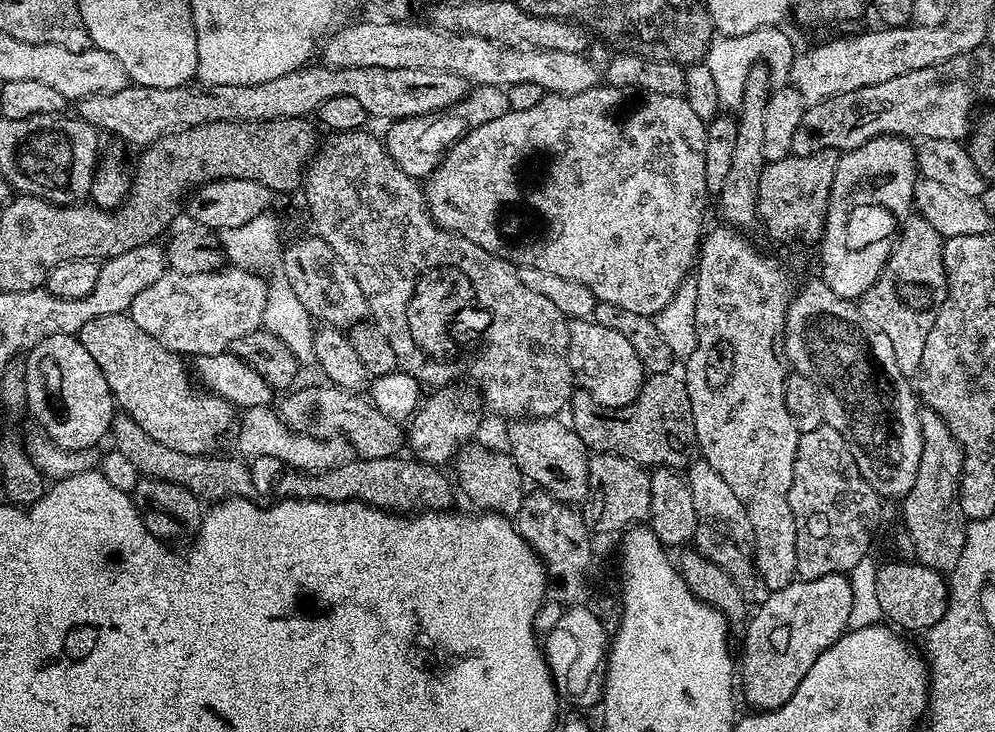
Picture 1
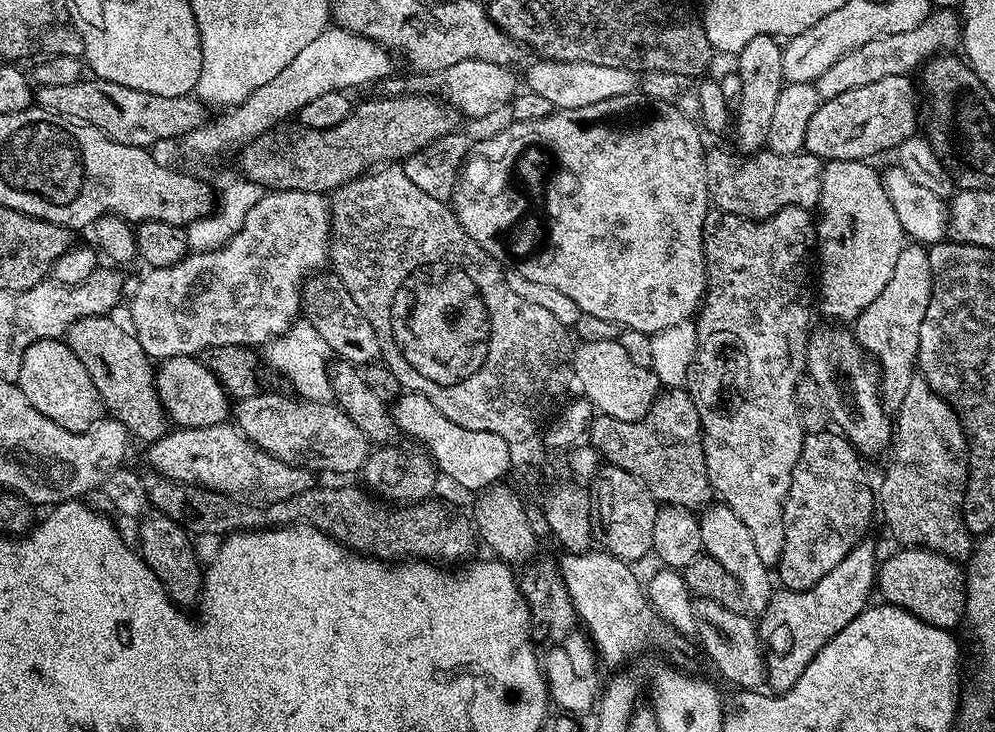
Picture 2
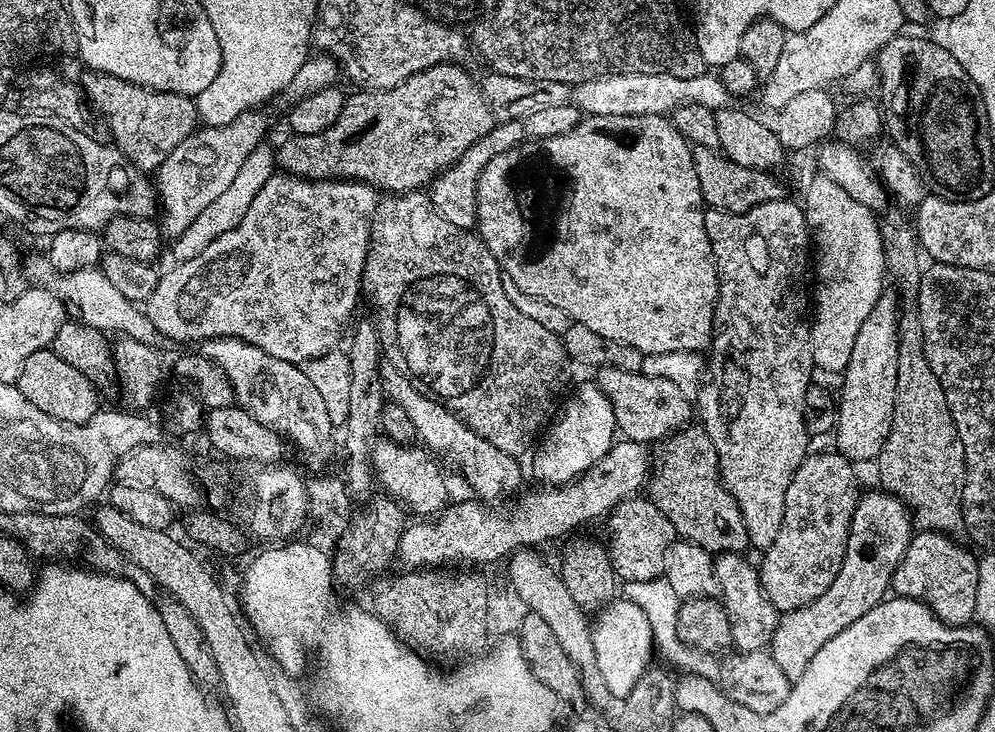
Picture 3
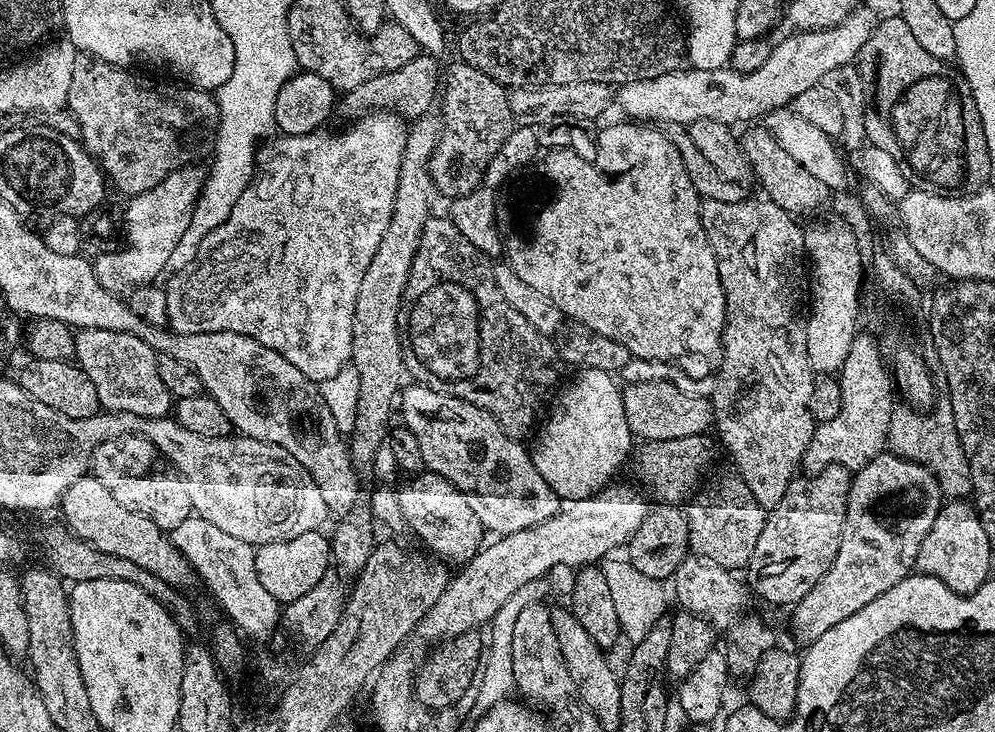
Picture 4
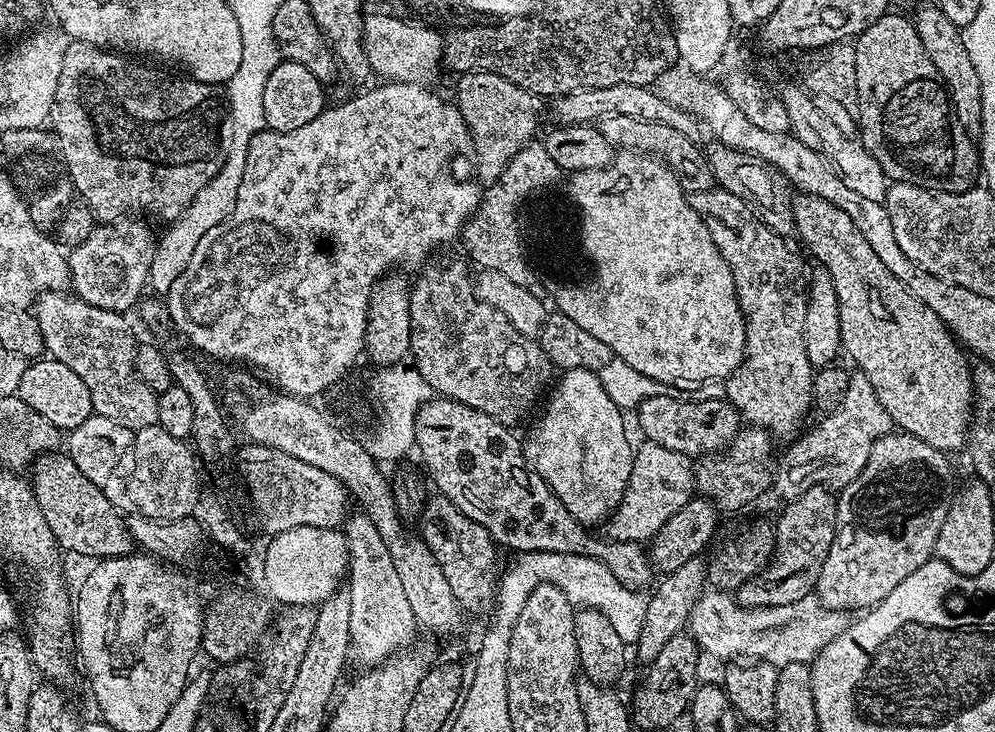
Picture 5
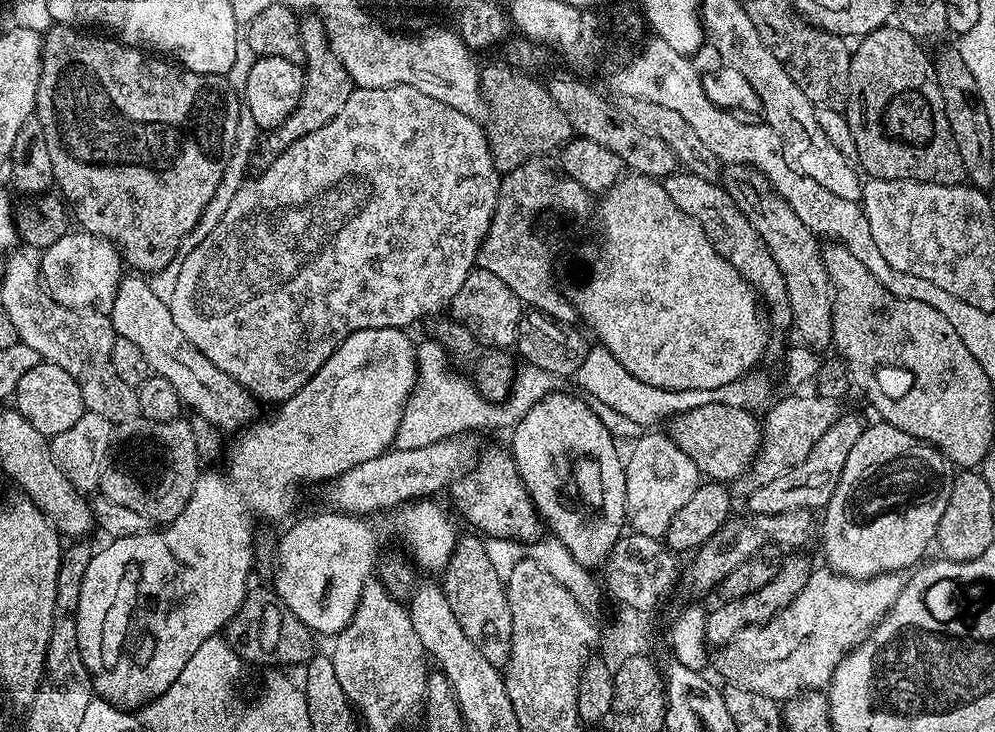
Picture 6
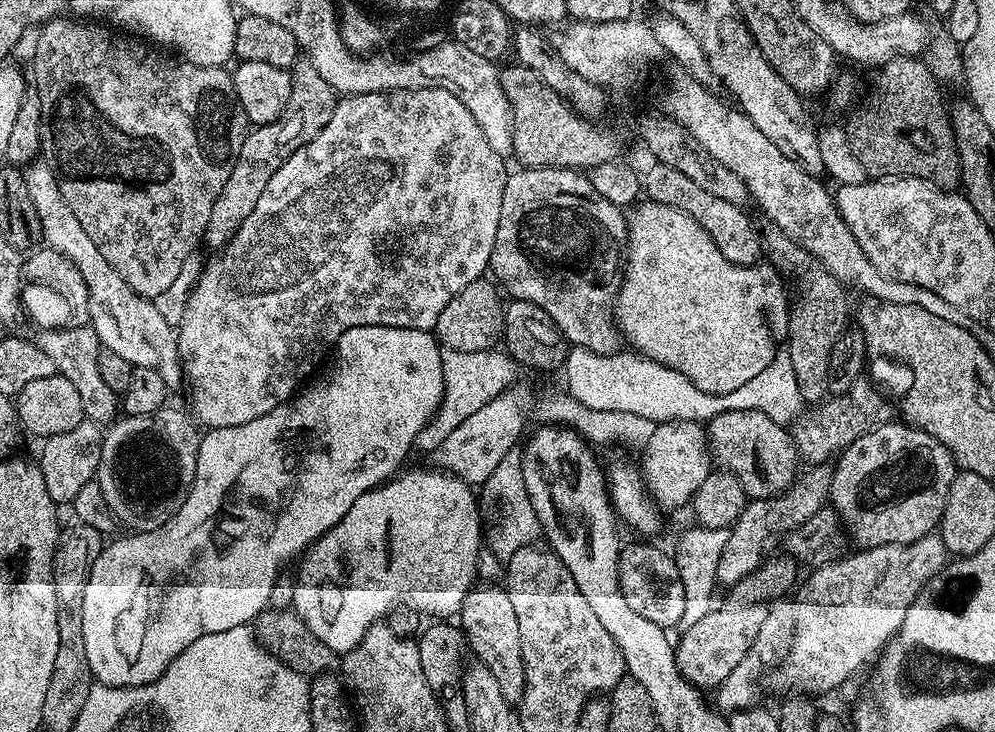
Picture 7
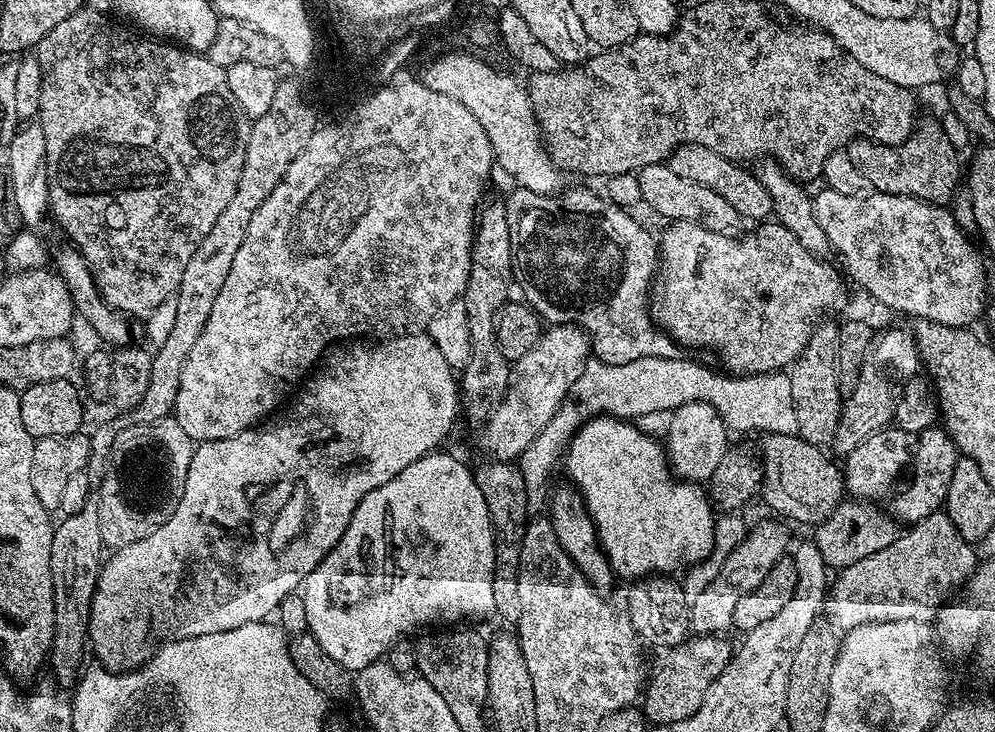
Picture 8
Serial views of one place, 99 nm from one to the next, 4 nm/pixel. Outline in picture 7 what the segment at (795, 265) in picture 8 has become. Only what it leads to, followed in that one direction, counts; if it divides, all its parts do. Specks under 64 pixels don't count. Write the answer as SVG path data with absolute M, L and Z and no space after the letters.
M651 202L641 203L636 210L637 212L633 216L629 215L627 217L628 246L626 249L626 263L614 309L616 326L620 329L621 337L633 353L644 356L648 360L653 360L670 370L678 370L678 374L690 378L690 382L694 382L694 386L698 386L698 390L702 390L706 394L725 396L731 392L736 392L738 386L746 386L746 382L750 382L750 378L762 374L762 370L766 370L766 366L770 366L770 362L774 362L777 352L781 351L782 345L787 341L790 292L786 287L785 277L781 276L767 262L757 262L749 265L732 264L726 258L722 258L722 250L718 250L718 246L714 246L708 231L702 226L698 226L698 222L694 222L692 216L682 214L682 210L674 210L665 204Z

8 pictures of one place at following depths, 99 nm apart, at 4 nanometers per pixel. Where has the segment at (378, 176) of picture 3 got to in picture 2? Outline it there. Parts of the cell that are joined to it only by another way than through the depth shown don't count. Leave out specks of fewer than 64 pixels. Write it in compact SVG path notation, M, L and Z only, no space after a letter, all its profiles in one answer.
M405 94L403 96L381 95L381 100L364 100L355 105L354 111L348 115L346 122L338 122L338 126L330 126L326 130L305 128L299 122L282 123L266 130L258 138L254 138L239 149L240 168L243 179L259 184L265 190L285 192L286 190L302 190L303 192L322 192L331 194L346 182L356 180L377 166L403 162L418 150L430 146L442 139L458 127L458 113L455 108L448 107L435 96L427 94Z

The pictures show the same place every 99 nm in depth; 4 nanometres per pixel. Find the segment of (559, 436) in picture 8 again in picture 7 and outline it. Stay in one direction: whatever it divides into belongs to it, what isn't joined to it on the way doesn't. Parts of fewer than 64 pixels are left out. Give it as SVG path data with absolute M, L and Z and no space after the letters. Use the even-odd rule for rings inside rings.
M572 348L568 351L566 373L568 372L567 393L588 408L602 411L625 411L638 414L641 418L652 419L656 425L670 424L675 420L707 422L732 410L758 410L774 422L791 425L801 415L802 397L798 390L798 378L794 378L794 366L790 366L787 351L777 352L774 362L750 378L746 386L738 386L736 392L725 396L706 394L690 382L678 370L670 370L648 360L639 354L624 350L614 355L598 355L593 351ZM518 454L502 458L501 462L498 462L497 469L490 474L490 478L478 490L478 502L481 507L492 508L496 502L504 503L500 508L500 519L496 524L490 525L489 528L487 525L486 528L487 551L489 548L500 559L500 562L507 562L519 548L535 545L542 536L540 523L534 512L534 506L530 503L525 478L522 475L522 460L523 457Z

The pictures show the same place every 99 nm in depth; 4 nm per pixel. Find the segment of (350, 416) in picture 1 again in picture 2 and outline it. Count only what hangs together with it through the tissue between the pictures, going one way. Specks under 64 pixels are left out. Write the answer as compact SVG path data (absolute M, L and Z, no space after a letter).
M260 390L255 396L235 401L234 423L240 433L263 452L297 468L359 473L370 451L366 434L335 403L316 403L289 395Z

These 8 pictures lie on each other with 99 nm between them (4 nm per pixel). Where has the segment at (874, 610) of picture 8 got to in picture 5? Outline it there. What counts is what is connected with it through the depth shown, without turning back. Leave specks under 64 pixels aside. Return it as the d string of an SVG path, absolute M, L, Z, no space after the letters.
M708 590L710 592L701 591L697 595L694 606L690 610L688 619L686 621L687 631L691 634L693 638L696 639L696 645L700 647L701 653L714 654L715 658L718 658L725 662L735 661L737 658L744 658L740 656L749 656L749 661L760 662L756 660L765 660L768 664L776 664L775 666L783 666L789 664L790 662L802 662L803 664L808 664L809 662L816 659L817 654L820 653L823 648L825 648L831 640L838 638L838 634L842 634L848 629L850 623L850 616L847 611L841 610L839 608L828 608L823 602L817 598L815 594L802 598L798 602L790 602L790 606L766 606L765 608L743 608L738 601L736 601L735 595L731 592L726 592L723 590Z

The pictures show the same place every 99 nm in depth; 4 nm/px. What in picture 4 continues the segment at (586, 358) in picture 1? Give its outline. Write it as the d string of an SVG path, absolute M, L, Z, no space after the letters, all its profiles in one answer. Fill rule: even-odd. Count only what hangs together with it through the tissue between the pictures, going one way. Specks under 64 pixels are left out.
M651 380L624 384L626 422L633 437L641 441L705 435L713 427L712 402L708 396L694 396L672 380ZM681 388L681 389L680 389Z

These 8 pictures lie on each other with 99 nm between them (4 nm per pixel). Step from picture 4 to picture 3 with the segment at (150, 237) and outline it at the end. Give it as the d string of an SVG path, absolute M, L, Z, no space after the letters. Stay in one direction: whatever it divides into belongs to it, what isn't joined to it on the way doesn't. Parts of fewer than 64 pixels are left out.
M249 110L238 118L225 124L197 127L170 154L154 173L154 191L158 197L158 208L164 217L159 217L158 224L163 235L175 238L214 202L223 191L228 189L230 182L238 176L242 162L254 149L261 147L260 138L264 134L264 120L259 111Z

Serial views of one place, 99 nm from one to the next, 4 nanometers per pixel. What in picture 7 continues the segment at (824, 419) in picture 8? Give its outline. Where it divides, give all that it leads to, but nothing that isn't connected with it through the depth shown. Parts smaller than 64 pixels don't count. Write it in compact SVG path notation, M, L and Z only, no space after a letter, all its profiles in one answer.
M768 226L768 229L763 229L762 252L767 263L787 278L794 289L794 303L788 314L786 351L790 366L794 366L794 378L798 378L798 390L805 401L823 401L828 391L828 362L837 351L836 343L848 324L849 293L845 285L834 278L834 274L824 269L807 250L794 243L780 228Z

